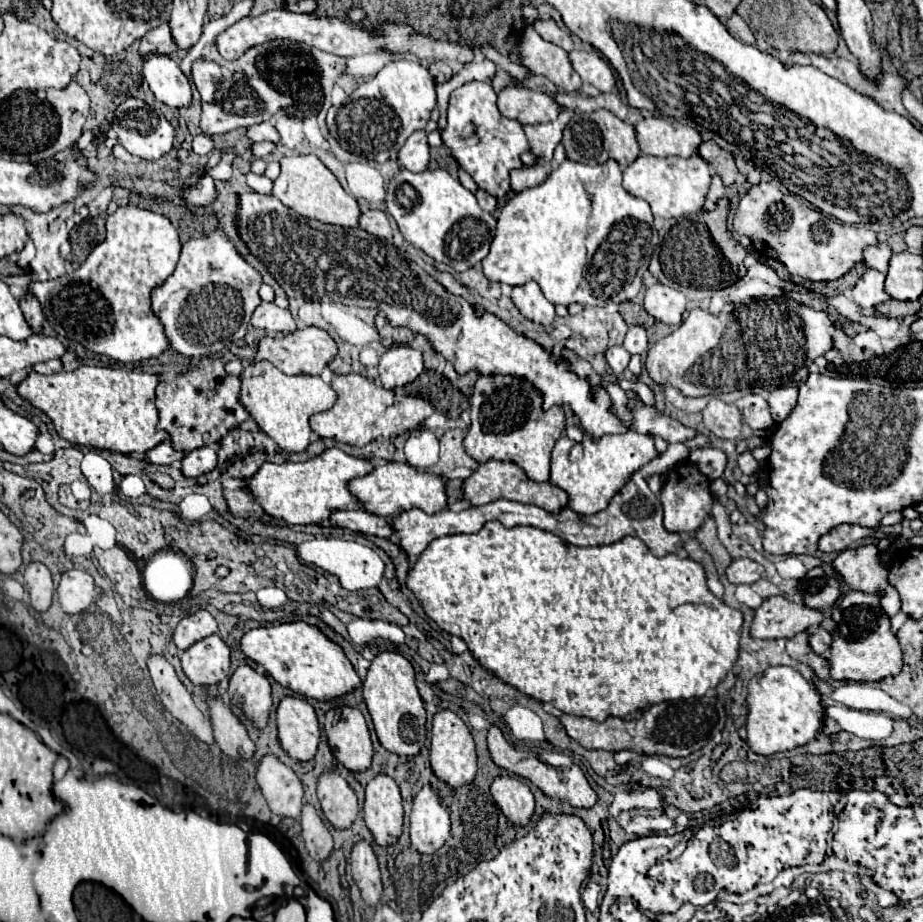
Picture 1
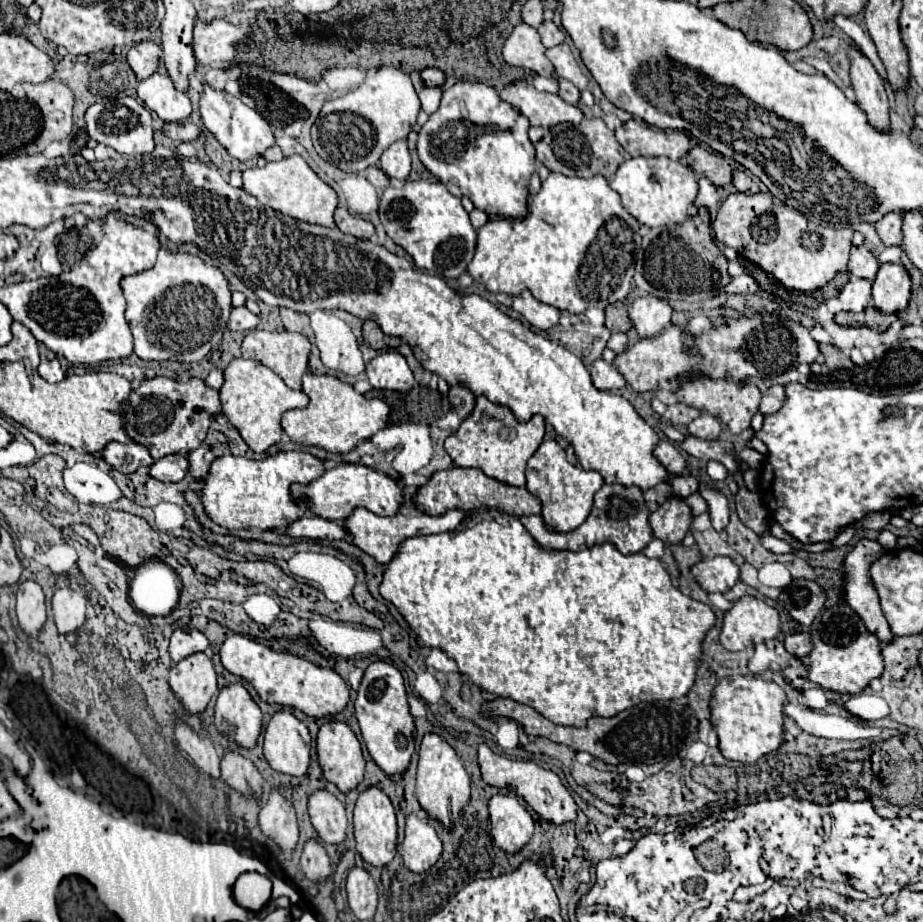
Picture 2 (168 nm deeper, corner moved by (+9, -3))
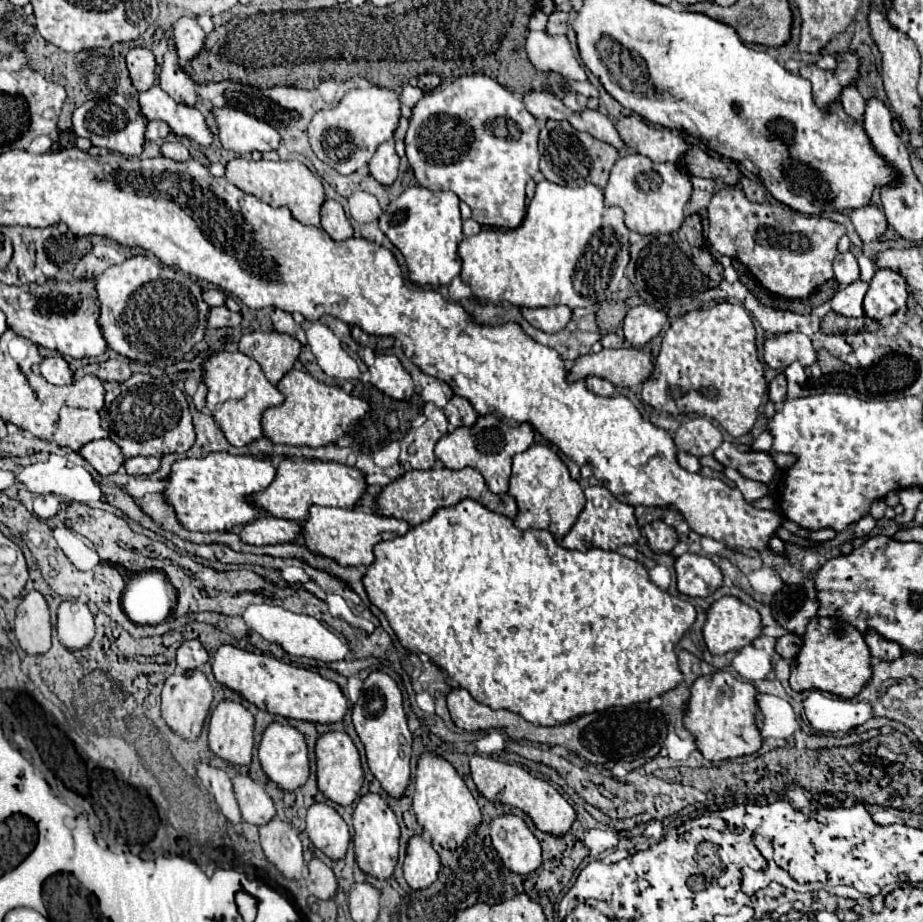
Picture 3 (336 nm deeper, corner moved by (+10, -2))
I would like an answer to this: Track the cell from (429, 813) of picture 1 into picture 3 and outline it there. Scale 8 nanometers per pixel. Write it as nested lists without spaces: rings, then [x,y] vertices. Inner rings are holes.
[[[413,835],[407,845],[407,857],[403,863],[405,881],[411,889],[429,887],[439,873],[439,855],[431,843],[427,843],[421,835]]]

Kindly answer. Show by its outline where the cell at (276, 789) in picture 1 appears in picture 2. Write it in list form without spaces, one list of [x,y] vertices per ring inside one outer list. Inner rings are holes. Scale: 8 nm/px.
[[[276,790],[270,794],[268,804],[260,810],[260,830],[282,850],[292,852],[298,844],[298,824],[292,802]]]

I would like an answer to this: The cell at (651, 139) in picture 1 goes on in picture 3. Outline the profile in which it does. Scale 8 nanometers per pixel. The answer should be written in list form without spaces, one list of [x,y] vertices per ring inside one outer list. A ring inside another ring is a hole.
[[[637,113],[619,119],[615,129],[625,145],[635,153],[649,157],[653,163],[675,163],[687,151],[687,143],[679,133],[649,125]]]

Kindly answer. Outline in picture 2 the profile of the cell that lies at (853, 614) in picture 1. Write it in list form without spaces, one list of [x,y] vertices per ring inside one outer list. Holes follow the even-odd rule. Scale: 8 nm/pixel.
[[[842,602],[842,604],[836,604],[836,606],[824,610],[820,614],[820,624],[810,634],[812,634],[812,642],[814,642],[814,648],[808,654],[808,680],[810,682],[818,684],[824,690],[832,690],[838,694],[858,694],[870,684],[870,680],[880,678],[880,674],[884,670],[880,642],[878,642],[878,638],[874,638],[874,634],[870,634],[866,630],[864,622],[858,618],[858,614],[848,604]]]

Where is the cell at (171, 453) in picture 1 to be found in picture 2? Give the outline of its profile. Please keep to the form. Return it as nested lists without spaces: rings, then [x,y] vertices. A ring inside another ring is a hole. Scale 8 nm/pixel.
[[[110,442],[102,448],[102,458],[118,472],[122,474],[132,474],[136,472],[136,468],[146,468],[150,466],[150,462],[154,462],[150,458],[150,452],[146,450],[146,446],[142,444],[120,444],[120,442]]]

